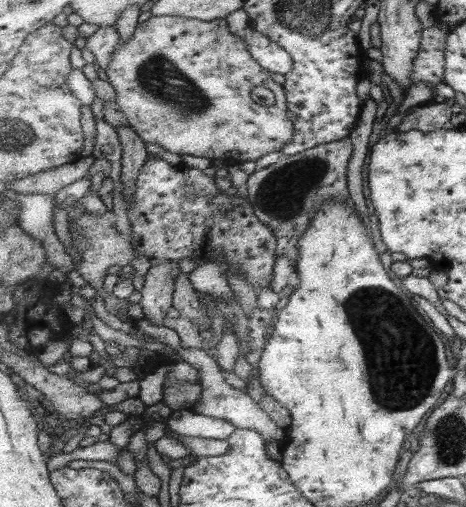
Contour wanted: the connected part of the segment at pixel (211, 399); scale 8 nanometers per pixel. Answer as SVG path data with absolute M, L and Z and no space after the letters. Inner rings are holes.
M145 318L134 321L134 326L142 330L144 333L151 335L157 341L172 348L181 358L181 360L191 364L193 368L199 370L199 382L203 386L203 394L198 402L193 406L192 410L197 414L210 416L211 418L219 418L228 420L238 429L246 428L254 430L264 436L269 442L287 443L289 438L287 429L280 428L277 423L263 410L263 407L255 402L249 394L233 388L227 380L225 380L224 372L219 368L216 358L209 354L206 350L198 348L185 348L181 346L179 334L173 329L159 327L151 324Z

